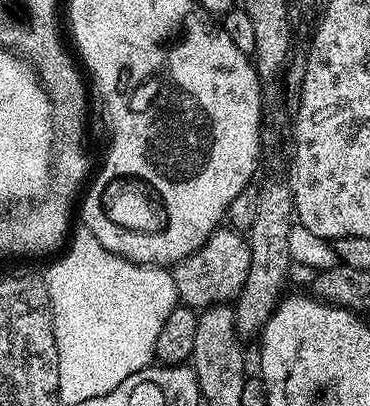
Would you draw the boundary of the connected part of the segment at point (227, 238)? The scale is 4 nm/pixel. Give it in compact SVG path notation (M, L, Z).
M219 227L192 255L173 266L178 300L185 308L195 311L211 309L213 305L233 302L242 290L248 275L250 243L241 232L230 227Z

